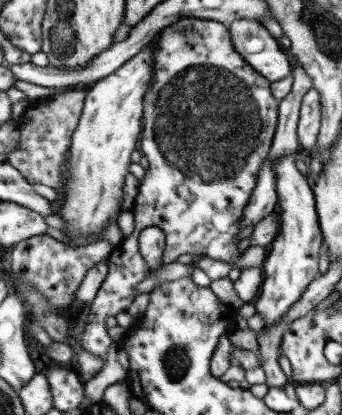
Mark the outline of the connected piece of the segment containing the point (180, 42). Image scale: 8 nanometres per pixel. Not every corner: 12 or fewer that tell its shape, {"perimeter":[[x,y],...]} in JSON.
{"perimeter":[[227,26],[156,36],[133,230],[79,334],[151,274],[141,232],[236,263],[241,214],[277,123]]}

